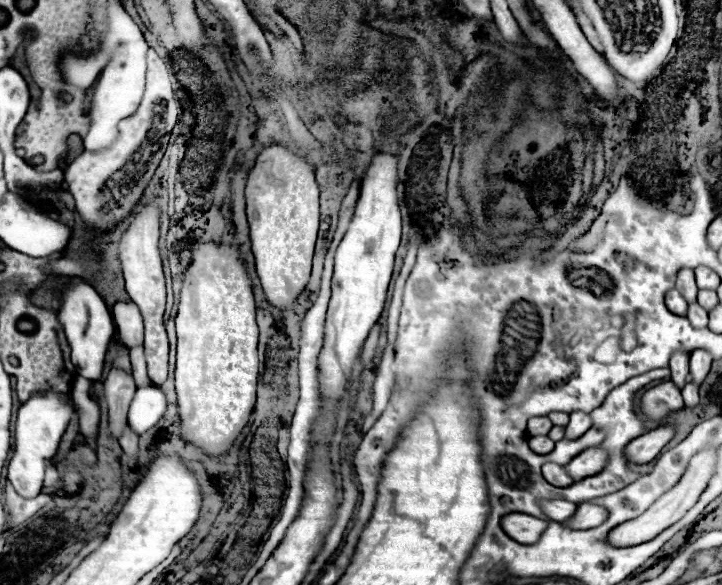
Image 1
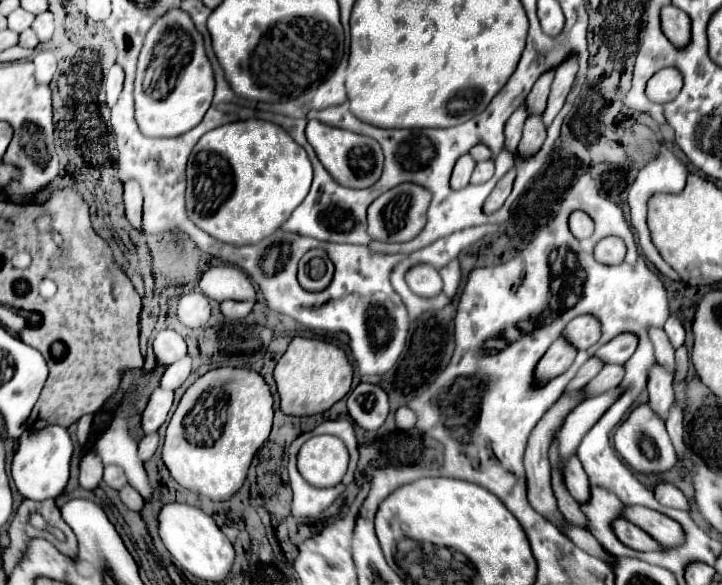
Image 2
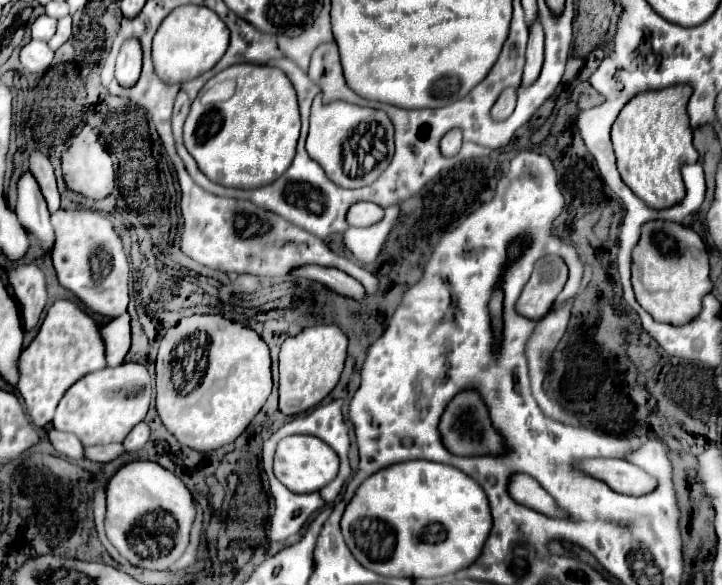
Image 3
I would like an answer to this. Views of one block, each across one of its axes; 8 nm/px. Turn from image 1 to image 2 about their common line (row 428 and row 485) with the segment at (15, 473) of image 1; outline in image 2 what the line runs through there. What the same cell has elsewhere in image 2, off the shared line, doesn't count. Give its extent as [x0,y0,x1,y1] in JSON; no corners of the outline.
[12,424,72,500]

